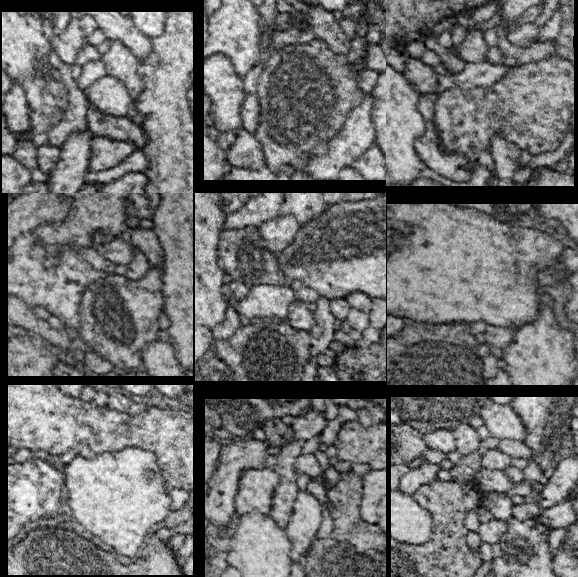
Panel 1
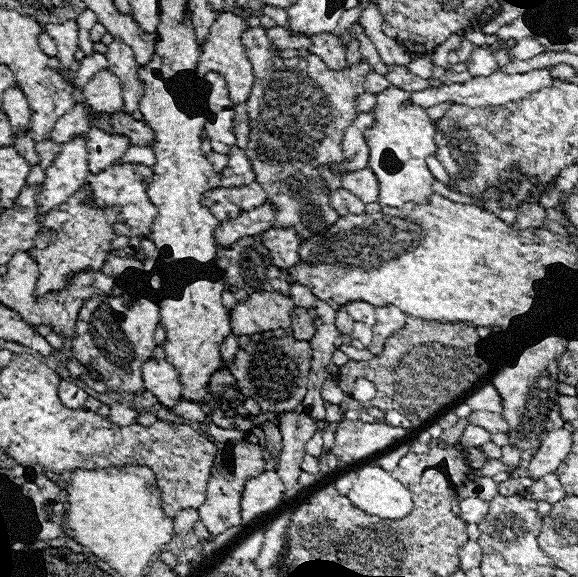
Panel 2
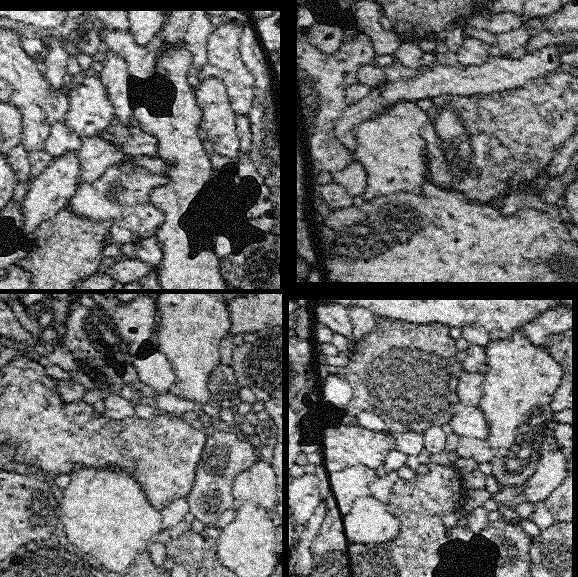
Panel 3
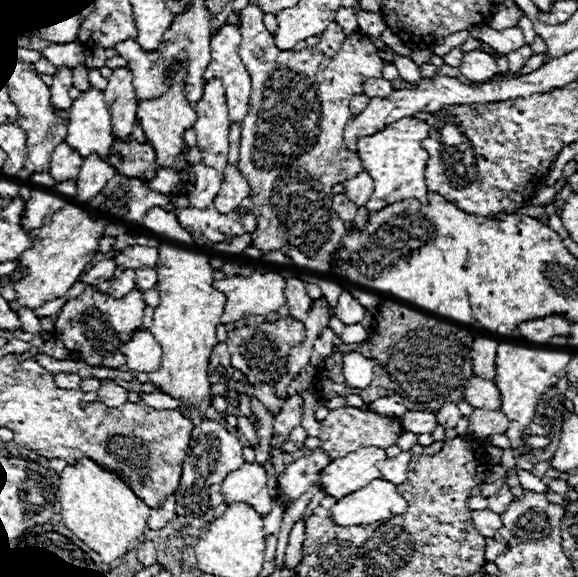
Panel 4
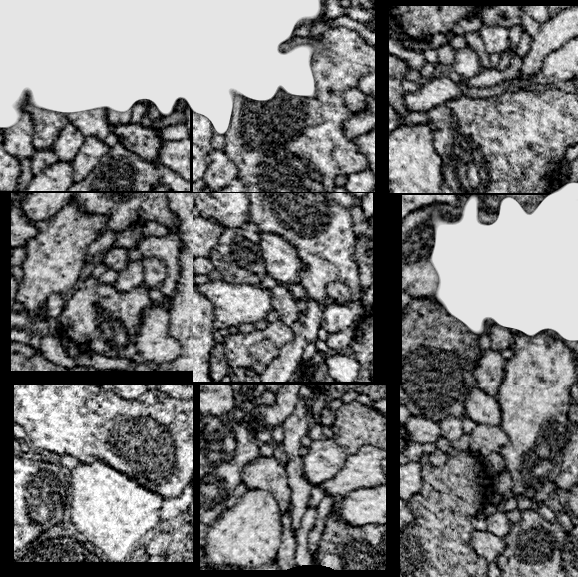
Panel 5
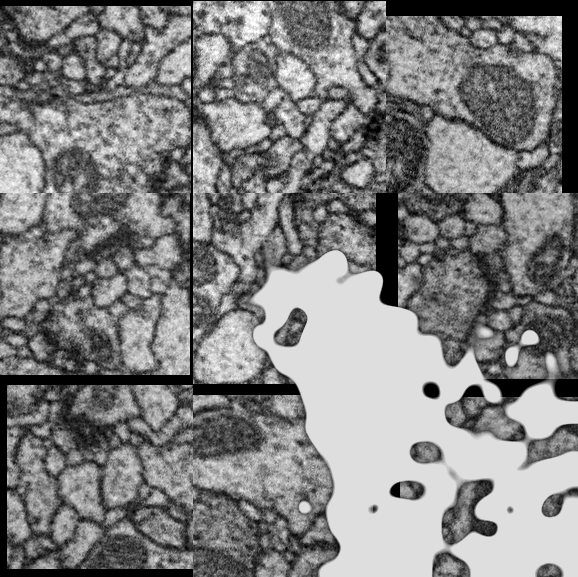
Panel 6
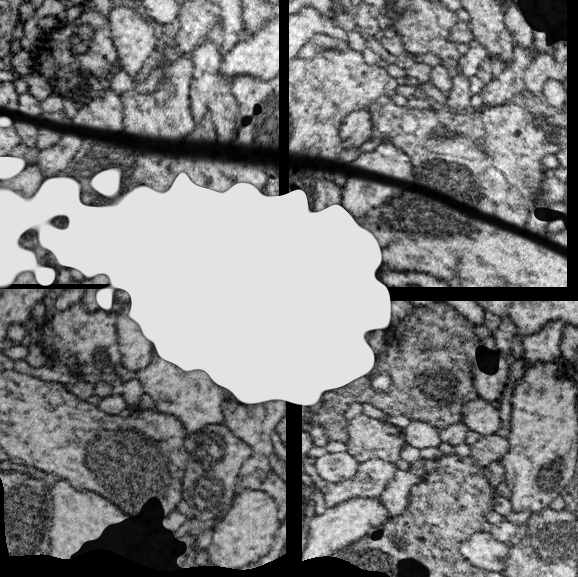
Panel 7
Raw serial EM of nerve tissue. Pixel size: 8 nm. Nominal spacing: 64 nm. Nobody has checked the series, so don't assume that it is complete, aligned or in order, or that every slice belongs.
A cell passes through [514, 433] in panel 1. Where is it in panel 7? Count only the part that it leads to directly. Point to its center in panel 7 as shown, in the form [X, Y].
[479, 415]

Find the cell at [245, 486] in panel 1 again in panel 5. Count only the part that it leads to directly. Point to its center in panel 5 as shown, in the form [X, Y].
[263, 473]

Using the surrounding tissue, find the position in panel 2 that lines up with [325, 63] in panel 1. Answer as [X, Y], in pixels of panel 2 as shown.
[319, 81]

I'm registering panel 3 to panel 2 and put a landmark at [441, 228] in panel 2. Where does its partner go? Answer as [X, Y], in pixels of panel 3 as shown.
[431, 214]

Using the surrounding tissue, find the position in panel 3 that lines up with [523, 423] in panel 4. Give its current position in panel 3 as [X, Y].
[502, 452]

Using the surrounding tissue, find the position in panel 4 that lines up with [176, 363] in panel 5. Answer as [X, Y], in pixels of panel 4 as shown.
[155, 372]

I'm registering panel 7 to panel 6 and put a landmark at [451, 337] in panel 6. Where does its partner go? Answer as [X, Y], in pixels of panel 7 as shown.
[456, 537]

